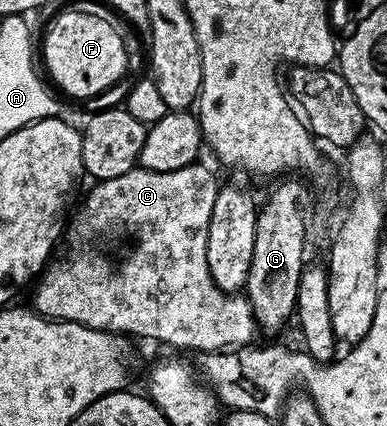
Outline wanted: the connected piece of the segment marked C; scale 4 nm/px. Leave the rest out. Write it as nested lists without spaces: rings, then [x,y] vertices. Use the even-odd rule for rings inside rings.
[[[195,163],[171,173],[135,167],[124,175],[116,175],[116,179],[91,184],[86,206],[74,221],[74,241],[78,246],[67,257],[51,260],[42,270],[33,286],[33,312],[51,321],[71,321],[105,333],[147,337],[174,349],[191,349],[197,355],[249,346],[256,334],[249,298],[225,293],[216,287],[212,271],[208,271],[208,219],[212,219],[220,181],[202,164]],[[113,229],[127,229],[134,236],[134,250],[119,263],[118,269],[104,254],[86,246]]]

